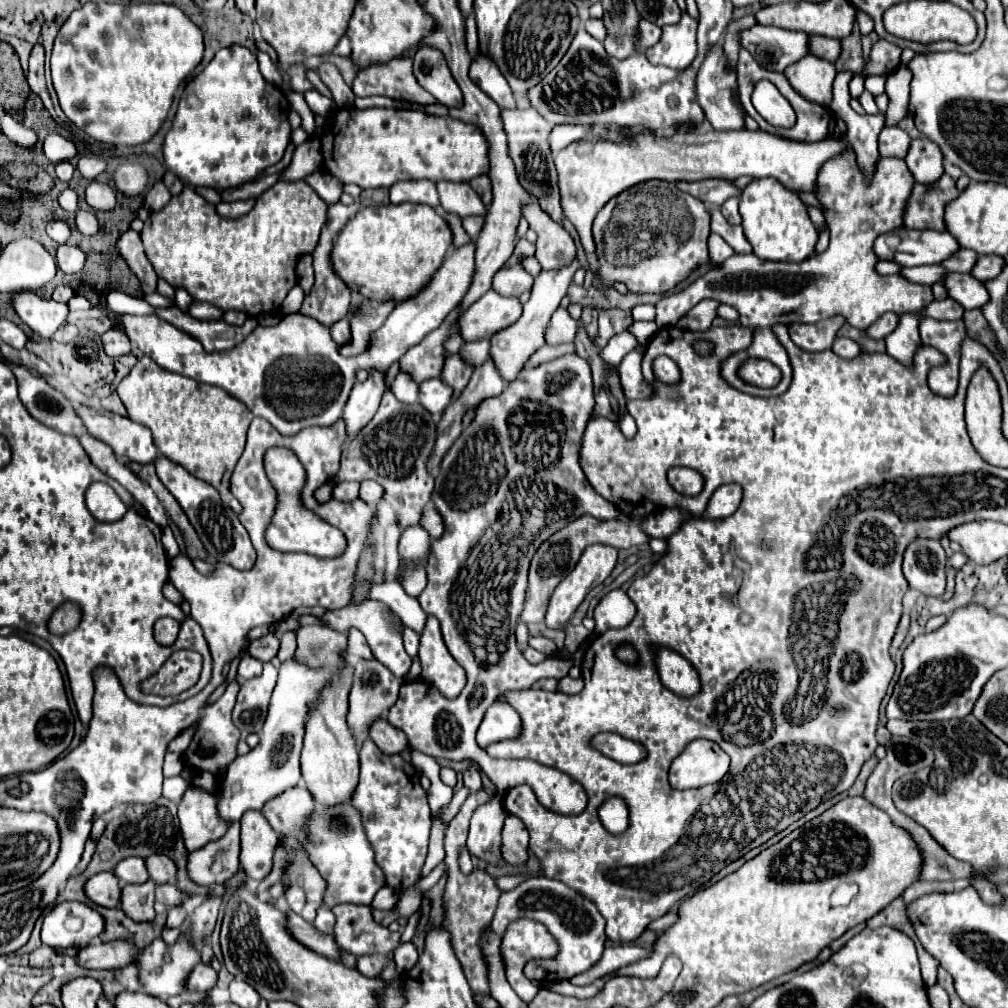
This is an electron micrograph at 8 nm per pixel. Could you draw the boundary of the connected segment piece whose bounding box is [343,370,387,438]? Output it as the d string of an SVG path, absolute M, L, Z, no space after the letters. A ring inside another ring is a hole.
M381 370L369 372L369 378L365 382L357 382L353 386L343 412L349 438L355 436L373 418L373 412L377 412L385 390L387 390L387 382L385 382L385 372Z

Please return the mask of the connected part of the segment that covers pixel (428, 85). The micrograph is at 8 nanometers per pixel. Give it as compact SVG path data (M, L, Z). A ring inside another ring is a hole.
M425 46L413 56L413 72L419 84L435 96L437 102L449 106L449 108L461 108L463 94L453 80L449 66L443 58L443 54L433 48Z

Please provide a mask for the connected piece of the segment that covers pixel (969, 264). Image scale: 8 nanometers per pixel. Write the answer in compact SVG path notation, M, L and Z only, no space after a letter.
M959 250L955 256L945 260L943 266L949 268L949 272L969 274L973 270L973 264L977 264L977 258L979 258L979 254L973 250Z

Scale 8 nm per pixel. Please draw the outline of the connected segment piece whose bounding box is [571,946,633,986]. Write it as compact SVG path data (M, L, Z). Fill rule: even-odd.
M619 946L619 948L607 948L603 952L601 960L595 966L585 970L583 974L573 976L571 982L577 984L577 986L585 986L585 984L591 984L593 980L597 980L601 976L607 976L607 974L611 974L611 972L623 968L623 966L629 966L629 964L633 964L633 962L629 962L629 946L627 948L623 948L623 946Z

